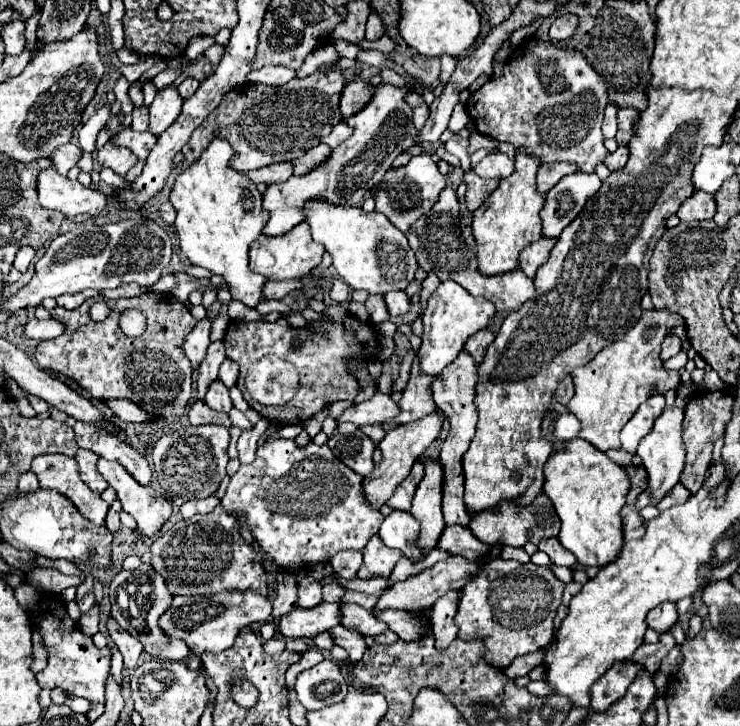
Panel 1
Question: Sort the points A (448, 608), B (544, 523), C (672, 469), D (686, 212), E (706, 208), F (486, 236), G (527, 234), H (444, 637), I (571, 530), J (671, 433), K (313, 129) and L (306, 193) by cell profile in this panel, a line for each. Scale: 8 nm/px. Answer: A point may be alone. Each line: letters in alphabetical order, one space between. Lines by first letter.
A H
B
C J
D E
F G
I
K
L

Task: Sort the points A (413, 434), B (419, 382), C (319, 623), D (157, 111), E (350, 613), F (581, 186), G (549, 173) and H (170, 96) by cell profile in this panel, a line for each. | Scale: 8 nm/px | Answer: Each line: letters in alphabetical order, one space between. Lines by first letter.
A
B
C
D H
E
F
G

